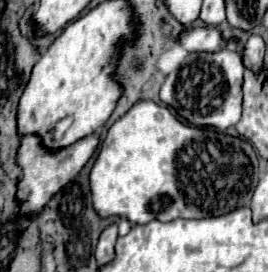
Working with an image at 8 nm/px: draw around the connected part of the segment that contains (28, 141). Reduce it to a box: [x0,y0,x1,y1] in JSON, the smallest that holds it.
[17,134,99,214]

